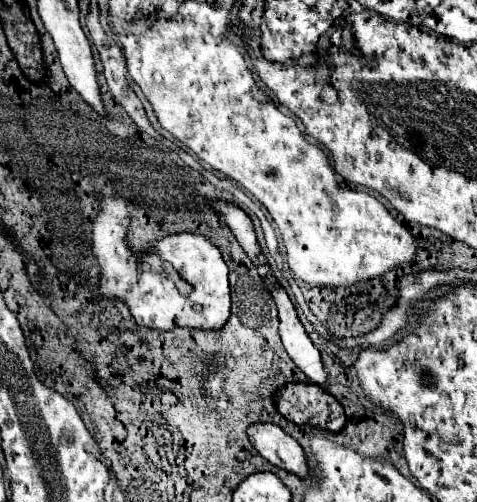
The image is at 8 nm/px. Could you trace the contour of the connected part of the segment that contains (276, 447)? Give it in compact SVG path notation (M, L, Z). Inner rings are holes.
M251 424L249 430L249 442L257 452L269 460L271 464L297 474L299 478L307 476L307 462L303 448L297 440L293 440L289 434L285 434L277 424Z

